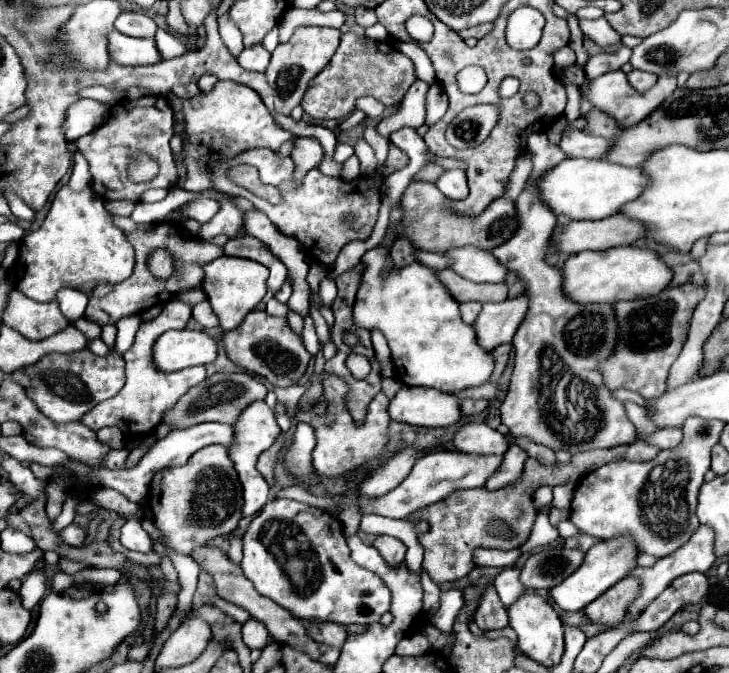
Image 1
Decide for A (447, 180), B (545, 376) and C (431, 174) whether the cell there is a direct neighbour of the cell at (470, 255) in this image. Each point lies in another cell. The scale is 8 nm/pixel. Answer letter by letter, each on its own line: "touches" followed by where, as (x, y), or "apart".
A: apart
B: touches (500, 261)
C: apart

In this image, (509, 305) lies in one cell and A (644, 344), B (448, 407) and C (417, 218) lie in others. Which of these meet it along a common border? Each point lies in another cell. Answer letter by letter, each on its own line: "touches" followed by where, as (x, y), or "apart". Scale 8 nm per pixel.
A: apart
B: apart
C: apart

